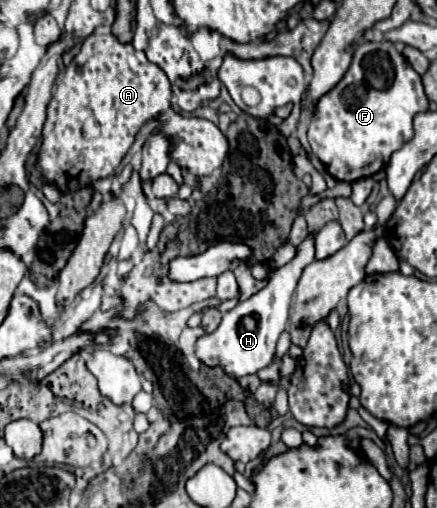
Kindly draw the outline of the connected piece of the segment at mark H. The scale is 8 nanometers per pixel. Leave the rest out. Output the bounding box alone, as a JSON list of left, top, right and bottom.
[197,233,315,377]

